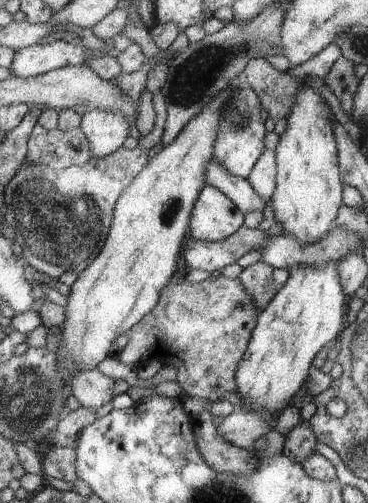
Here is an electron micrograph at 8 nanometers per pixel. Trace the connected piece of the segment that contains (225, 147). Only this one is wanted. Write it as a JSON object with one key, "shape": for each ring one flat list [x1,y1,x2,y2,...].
{"shape":[[232,88,225,103,221,106,221,116,218,121,215,154,217,162,231,174,247,179,249,173,256,166,256,162,263,156,266,146,264,143,267,130,263,118,261,118,261,103,259,95,250,88]]}

